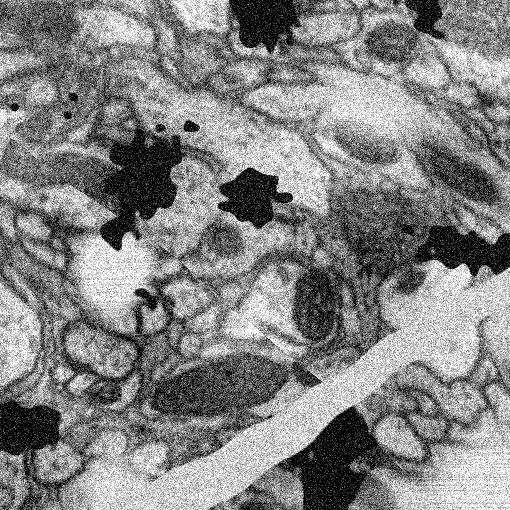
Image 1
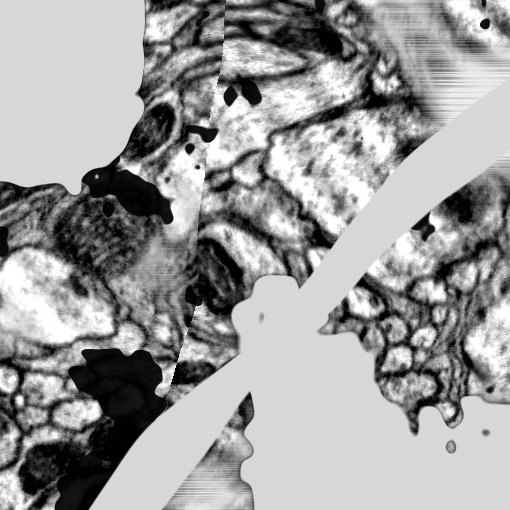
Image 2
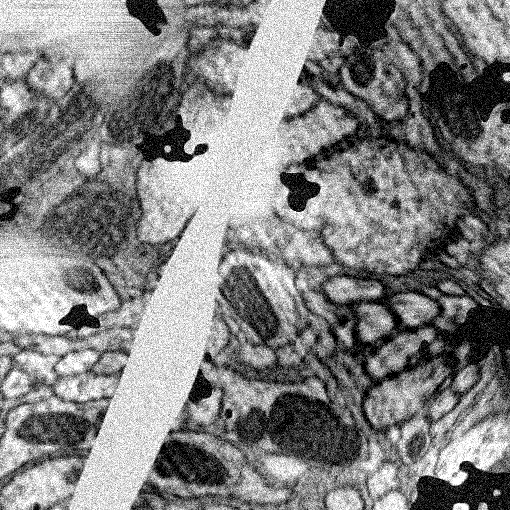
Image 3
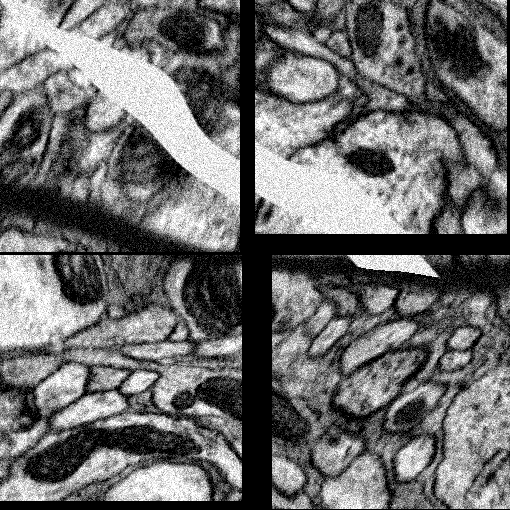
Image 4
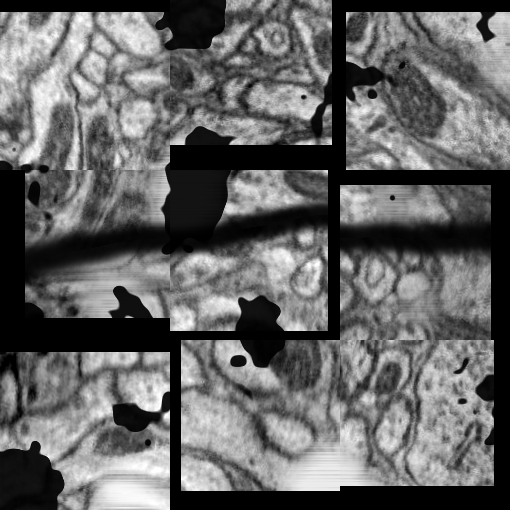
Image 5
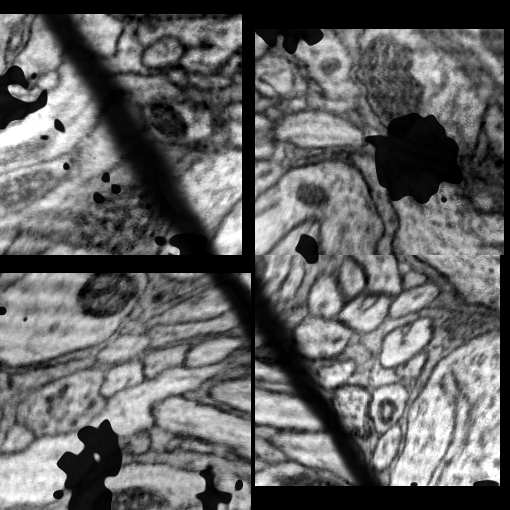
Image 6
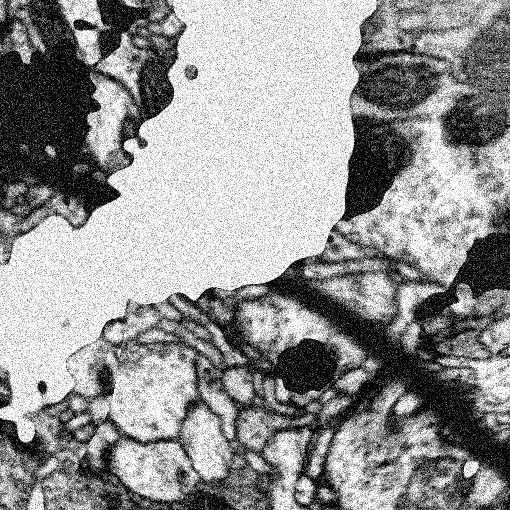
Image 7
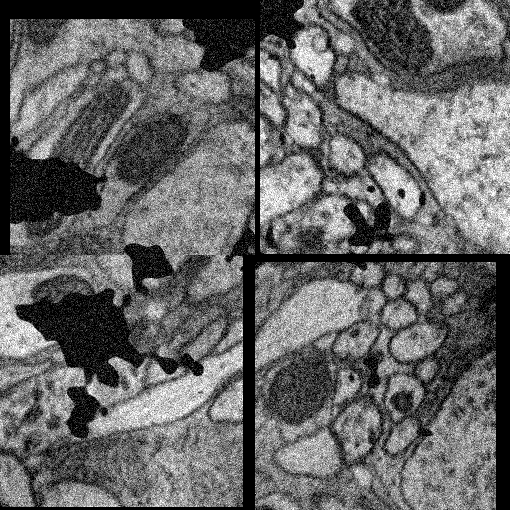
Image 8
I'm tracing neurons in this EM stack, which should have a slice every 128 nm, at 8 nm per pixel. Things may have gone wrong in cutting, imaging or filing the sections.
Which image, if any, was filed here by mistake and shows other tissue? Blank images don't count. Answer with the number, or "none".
7

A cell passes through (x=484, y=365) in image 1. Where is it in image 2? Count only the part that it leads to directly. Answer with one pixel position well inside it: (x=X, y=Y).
(x=23, y=349)

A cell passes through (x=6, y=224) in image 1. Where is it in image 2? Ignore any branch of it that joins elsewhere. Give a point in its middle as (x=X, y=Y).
(x=488, y=258)

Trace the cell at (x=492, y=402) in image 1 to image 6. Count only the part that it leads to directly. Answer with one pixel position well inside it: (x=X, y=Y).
(x=19, y=438)

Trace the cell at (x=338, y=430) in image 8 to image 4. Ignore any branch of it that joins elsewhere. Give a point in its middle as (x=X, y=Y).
(x=371, y=387)

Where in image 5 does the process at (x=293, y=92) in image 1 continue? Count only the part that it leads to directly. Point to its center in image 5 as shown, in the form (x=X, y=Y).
(x=277, y=101)

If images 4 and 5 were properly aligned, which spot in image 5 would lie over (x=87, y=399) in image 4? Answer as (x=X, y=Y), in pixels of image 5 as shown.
(x=126, y=375)

